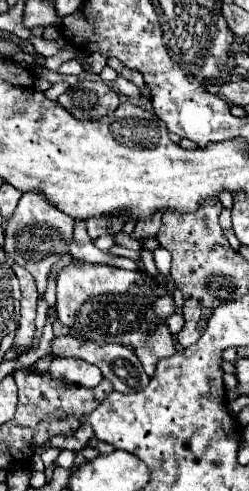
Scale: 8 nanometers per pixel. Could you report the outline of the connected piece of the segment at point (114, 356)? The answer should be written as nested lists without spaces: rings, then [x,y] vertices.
[[[61,336],[61,338],[53,340],[53,350],[55,350],[57,356],[73,356],[73,358],[81,358],[81,360],[85,360],[89,364],[99,366],[103,376],[113,384],[113,388],[117,392],[131,394],[135,390],[143,390],[143,386],[147,386],[147,382],[149,382],[149,376],[145,374],[139,358],[135,358],[133,350],[129,350],[129,348],[125,348],[121,344],[103,344],[103,346],[97,346],[95,342],[83,342],[81,344],[73,336]]]

